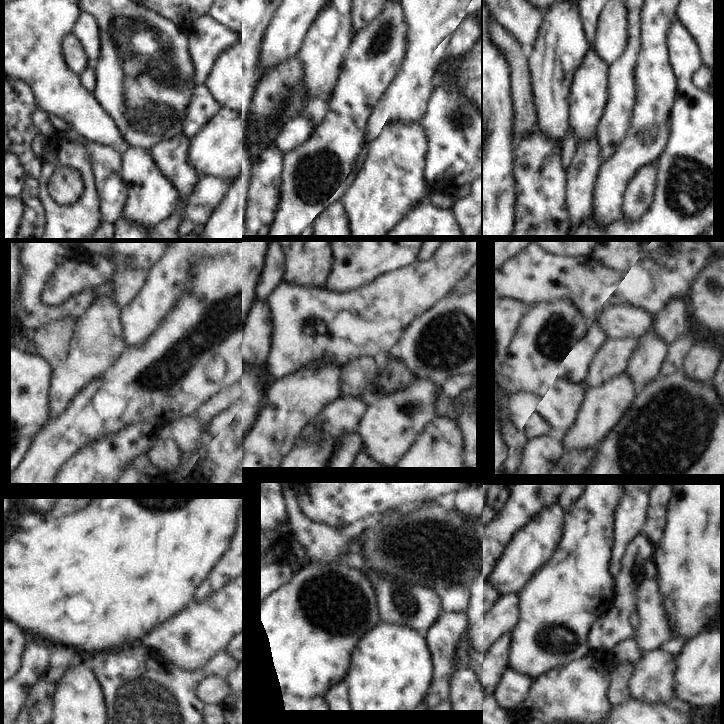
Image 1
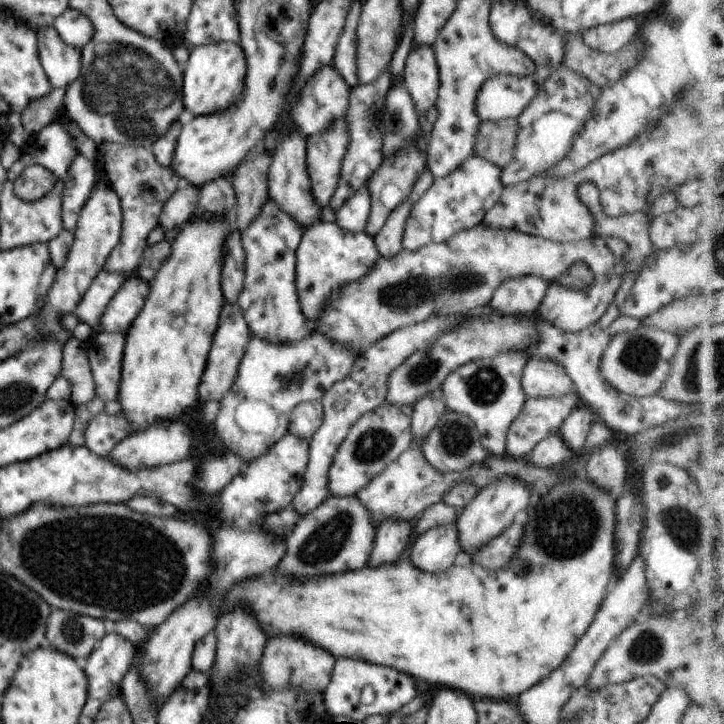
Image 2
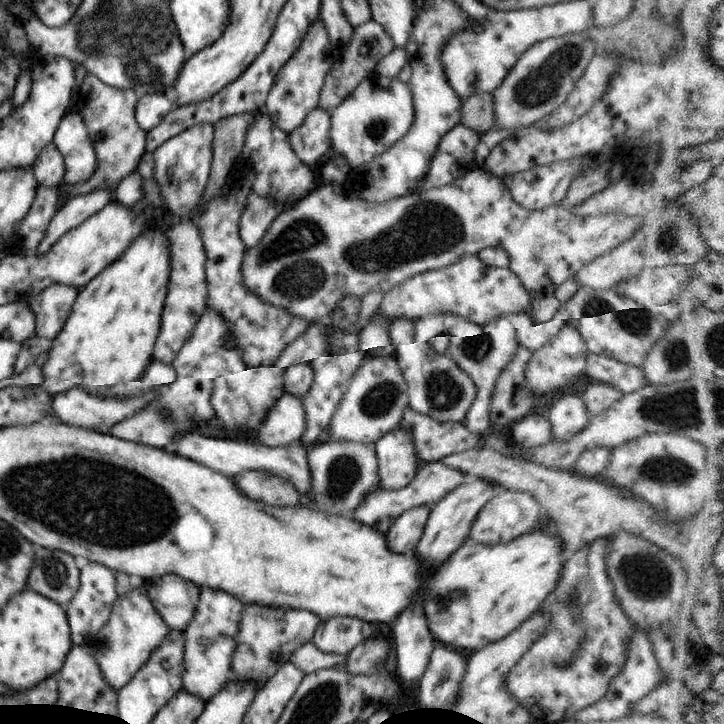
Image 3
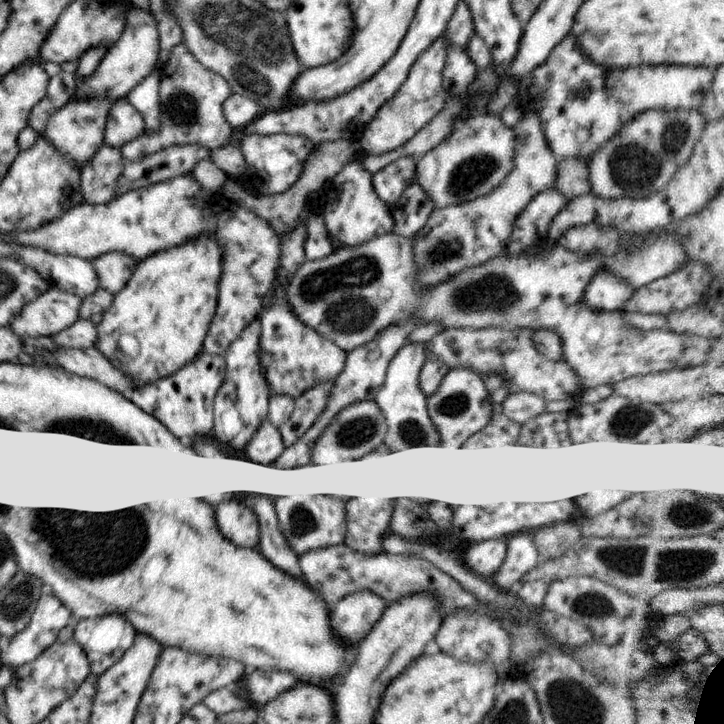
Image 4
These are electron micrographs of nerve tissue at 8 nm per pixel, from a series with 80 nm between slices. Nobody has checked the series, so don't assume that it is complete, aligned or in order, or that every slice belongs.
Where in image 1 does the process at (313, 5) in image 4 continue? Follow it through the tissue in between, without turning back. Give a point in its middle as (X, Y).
(707, 522)

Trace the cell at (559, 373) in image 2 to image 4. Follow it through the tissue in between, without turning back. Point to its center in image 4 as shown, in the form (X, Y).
(521, 407)

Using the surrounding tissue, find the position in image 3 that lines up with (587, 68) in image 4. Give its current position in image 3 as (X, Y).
(475, 22)

